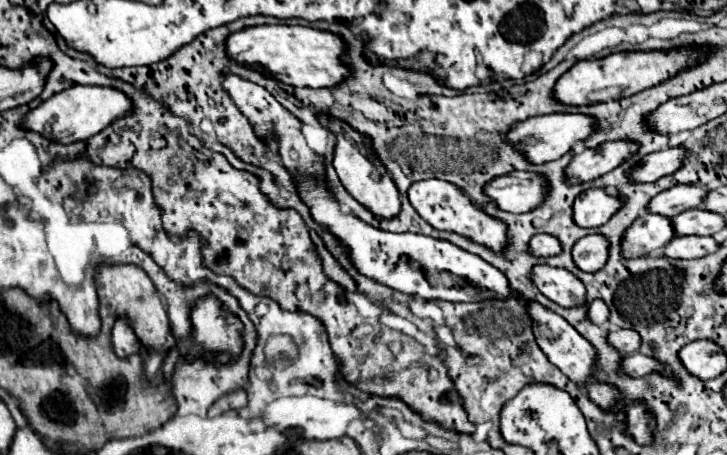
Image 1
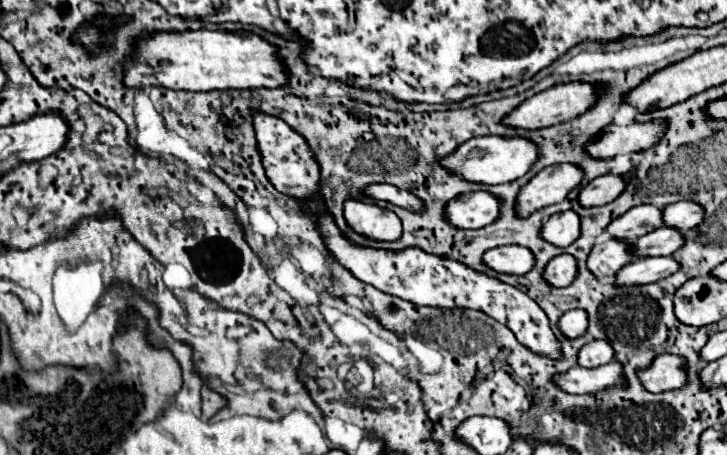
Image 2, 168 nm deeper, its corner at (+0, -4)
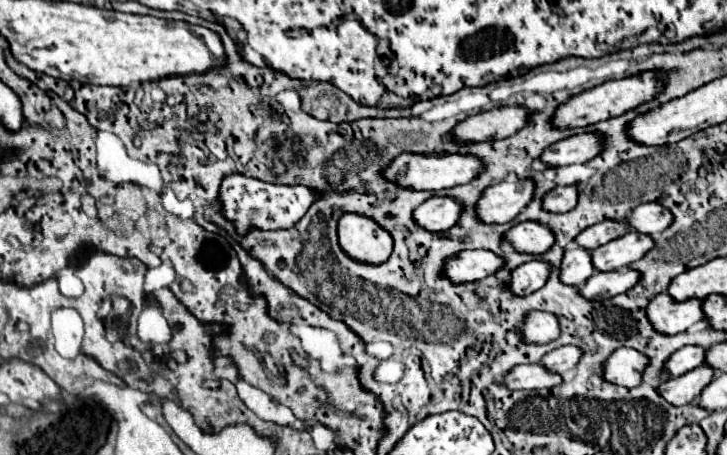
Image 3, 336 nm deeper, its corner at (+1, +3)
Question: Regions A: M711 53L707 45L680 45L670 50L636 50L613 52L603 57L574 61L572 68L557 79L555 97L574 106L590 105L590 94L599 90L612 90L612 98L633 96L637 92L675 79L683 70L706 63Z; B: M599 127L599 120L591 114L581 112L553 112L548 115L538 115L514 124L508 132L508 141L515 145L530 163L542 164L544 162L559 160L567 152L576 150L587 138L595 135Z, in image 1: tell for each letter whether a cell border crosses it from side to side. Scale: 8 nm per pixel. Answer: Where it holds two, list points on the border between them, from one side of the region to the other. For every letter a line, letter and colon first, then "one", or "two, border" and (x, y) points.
A: one
B: one

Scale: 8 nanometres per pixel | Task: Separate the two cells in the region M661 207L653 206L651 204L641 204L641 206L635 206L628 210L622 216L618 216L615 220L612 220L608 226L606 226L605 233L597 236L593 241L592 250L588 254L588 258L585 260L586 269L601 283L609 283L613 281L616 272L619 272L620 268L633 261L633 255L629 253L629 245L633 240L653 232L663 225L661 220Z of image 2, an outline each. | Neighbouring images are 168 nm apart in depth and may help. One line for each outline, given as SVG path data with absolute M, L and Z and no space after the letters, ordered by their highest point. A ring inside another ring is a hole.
M641 204L612 220L605 229L611 239L632 242L663 225L661 207Z
M605 233L600 234L593 241L592 250L585 260L586 269L601 283L612 282L616 272L633 261L629 245L629 241L615 240Z

